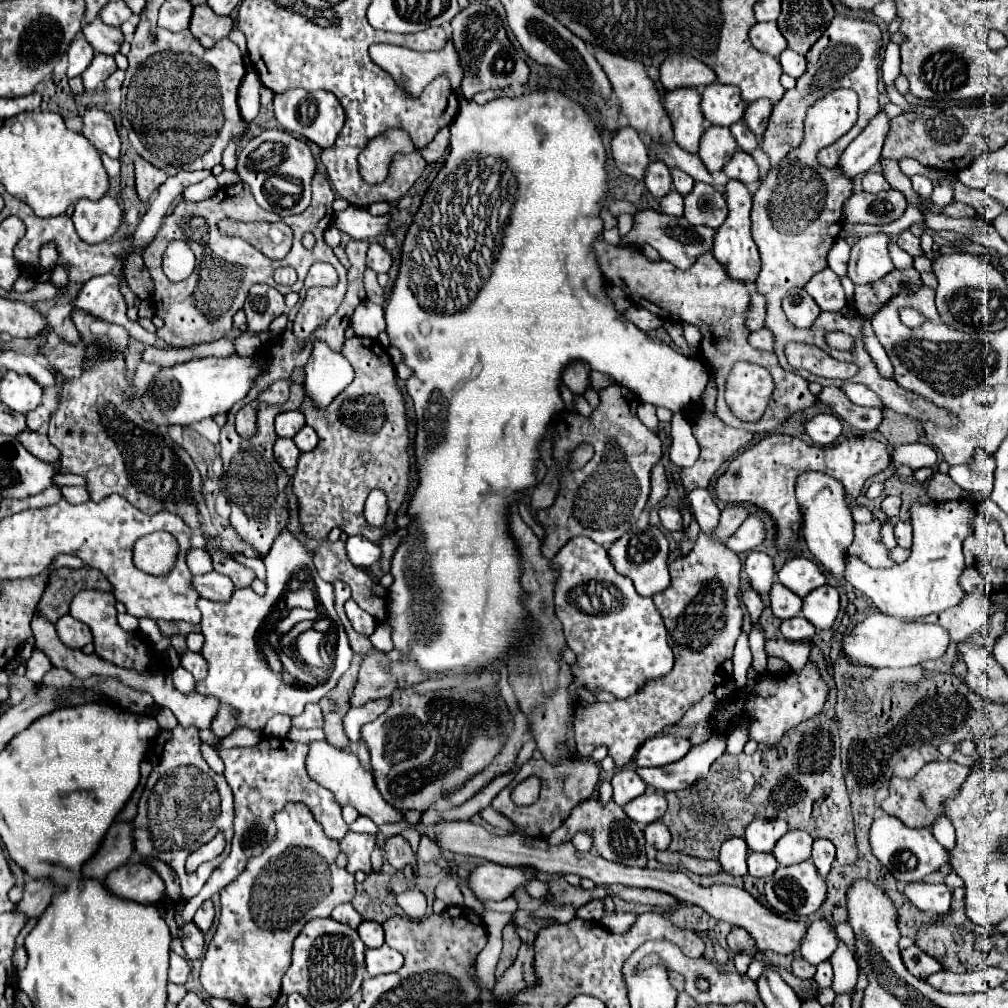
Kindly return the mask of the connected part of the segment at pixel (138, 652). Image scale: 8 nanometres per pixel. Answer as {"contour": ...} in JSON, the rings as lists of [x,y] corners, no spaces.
{"contour":[[[82,591],[74,597],[74,601],[70,605],[70,615],[80,619],[82,623],[86,623],[92,629],[94,647],[96,647],[98,657],[102,657],[104,661],[110,661],[118,667],[146,671],[150,667],[150,663],[154,665],[154,661],[150,659],[150,643],[136,633],[126,633],[124,629],[120,629],[120,625],[116,621],[116,607],[114,605],[116,605],[116,599],[112,593]]]}

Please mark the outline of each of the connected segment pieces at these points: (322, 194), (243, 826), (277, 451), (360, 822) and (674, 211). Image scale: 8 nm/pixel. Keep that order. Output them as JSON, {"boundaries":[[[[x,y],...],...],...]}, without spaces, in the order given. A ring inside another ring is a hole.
{"boundaries":[[[[316,173],[312,179],[312,189],[314,189],[314,199],[310,207],[302,215],[292,215],[292,217],[276,217],[276,213],[264,211],[258,207],[254,201],[248,185],[236,183],[230,187],[222,187],[216,191],[214,197],[200,201],[200,203],[190,203],[190,201],[180,201],[174,211],[164,217],[164,225],[160,227],[160,233],[154,237],[154,241],[146,247],[144,251],[144,263],[154,279],[156,291],[154,291],[154,307],[156,315],[164,319],[164,327],[158,329],[158,337],[164,339],[166,343],[174,347],[192,347],[200,343],[212,343],[216,339],[222,339],[230,333],[232,329],[232,317],[238,309],[242,309],[242,303],[248,297],[248,289],[256,283],[266,283],[280,293],[290,293],[290,291],[300,291],[304,285],[304,277],[314,261],[326,261],[336,267],[339,275],[339,281],[336,287],[320,287],[320,289],[310,289],[310,293],[304,297],[304,307],[298,311],[294,319],[294,335],[300,341],[300,347],[310,339],[310,335],[336,313],[340,307],[347,291],[347,269],[340,263],[340,259],[334,255],[334,251],[324,243],[322,233],[328,229],[332,221],[332,201],[334,193],[330,189],[328,179],[322,173]],[[220,219],[238,219],[238,221],[284,221],[286,225],[292,225],[294,231],[294,245],[290,253],[282,261],[270,261],[264,257],[258,249],[254,249],[250,243],[238,237],[224,237],[218,233],[216,223]],[[312,231],[316,235],[316,247],[314,249],[304,249],[300,239],[302,233]],[[180,239],[188,243],[188,247],[196,255],[196,269],[194,273],[184,279],[182,283],[170,283],[162,279],[162,247],[164,241]],[[278,267],[294,267],[298,273],[298,281],[292,287],[280,287],[274,283],[272,273]]],[[[202,729],[200,739],[204,743],[208,743],[210,747],[218,747],[216,751],[226,765],[224,775],[226,775],[226,781],[228,781],[232,793],[234,793],[234,809],[236,809],[234,837],[232,837],[230,857],[224,859],[220,869],[216,869],[212,873],[212,877],[206,881],[202,891],[196,897],[192,897],[190,901],[186,901],[180,911],[174,913],[174,921],[180,929],[184,927],[184,921],[192,921],[196,909],[206,899],[212,899],[214,893],[224,889],[230,881],[234,881],[242,873],[248,859],[264,853],[264,849],[276,839],[276,823],[272,821],[272,817],[278,809],[284,809],[286,803],[304,803],[310,809],[310,813],[316,817],[316,823],[322,825],[326,837],[332,837],[338,841],[348,831],[348,825],[344,823],[344,819],[340,815],[340,805],[334,801],[334,795],[306,775],[306,767],[304,767],[304,757],[308,753],[306,744],[294,742],[287,737],[284,739],[266,737],[254,747],[222,749],[220,737],[216,737],[212,733],[212,729]]],[[[276,439],[276,443],[274,443],[274,457],[276,457],[276,461],[284,467],[284,469],[292,469],[292,467],[296,467],[296,463],[298,463],[298,455],[300,455],[300,449],[294,445],[294,441],[292,439]]],[[[358,817],[354,823],[350,823],[350,831],[360,831],[360,833],[376,835],[378,827],[372,825],[372,821],[368,817]]],[[[672,189],[668,195],[664,195],[660,199],[660,211],[666,215],[674,215],[674,217],[682,217],[684,211],[684,201],[682,195],[676,193],[676,189]]]]}

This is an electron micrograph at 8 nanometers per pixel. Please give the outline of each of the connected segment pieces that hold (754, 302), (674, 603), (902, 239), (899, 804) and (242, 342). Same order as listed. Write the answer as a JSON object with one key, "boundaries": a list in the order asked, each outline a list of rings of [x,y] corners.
{"boundaries":[[[[754,293],[750,297],[750,307],[748,307],[748,329],[750,331],[758,331],[760,327],[764,327],[764,315],[766,315],[766,299],[758,293]]],[[[700,533],[694,549],[684,559],[670,561],[668,569],[672,577],[670,587],[652,599],[668,629],[674,669],[662,679],[642,685],[628,699],[594,705],[582,701],[580,709],[576,709],[574,723],[574,739],[580,757],[590,757],[596,747],[606,745],[616,765],[624,767],[646,739],[658,735],[664,727],[676,725],[692,705],[732,677],[732,651],[742,633],[744,617],[740,605],[742,565],[738,555],[724,543]]],[[[902,231],[902,233],[898,235],[898,245],[900,245],[908,255],[912,255],[912,257],[922,255],[922,251],[920,251],[920,239],[914,237],[910,231]]],[[[934,761],[924,765],[914,777],[910,779],[890,779],[890,795],[882,801],[882,809],[894,817],[898,817],[908,827],[930,827],[936,817],[942,815],[940,803],[944,797],[952,797],[958,793],[960,785],[964,783],[966,775],[970,773],[968,767],[962,767],[954,761]]],[[[240,333],[234,343],[236,343],[236,355],[240,355],[240,357],[250,357],[262,347],[260,337],[258,335],[248,335],[248,333],[246,335]]]]}

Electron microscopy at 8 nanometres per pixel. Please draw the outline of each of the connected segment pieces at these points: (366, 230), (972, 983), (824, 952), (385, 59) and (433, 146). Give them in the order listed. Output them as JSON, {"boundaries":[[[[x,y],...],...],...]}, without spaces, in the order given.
{"boundaries":[[[[348,207],[342,213],[336,215],[334,227],[338,227],[342,233],[348,233],[352,239],[370,239],[376,235],[386,235],[386,249],[391,253],[397,248],[395,238],[386,229],[388,215],[372,217],[368,209],[360,207]]],[[[940,971],[926,979],[932,987],[948,994],[983,993],[990,987],[988,971],[965,972],[961,974]]],[[[818,919],[808,927],[808,933],[806,933],[804,941],[800,943],[800,955],[810,965],[818,965],[818,963],[830,959],[830,955],[836,949],[836,943],[838,943],[838,939],[834,933],[834,925]]],[[[452,39],[444,43],[444,49],[438,51],[410,51],[408,47],[398,47],[398,45],[372,45],[370,47],[370,57],[376,65],[380,65],[390,77],[402,77],[398,83],[410,97],[420,97],[424,87],[430,85],[436,77],[448,75],[448,79],[460,79],[464,77],[464,69],[460,65],[460,57],[456,53],[456,47],[452,45]]],[[[442,129],[434,137],[434,141],[426,149],[422,149],[420,153],[424,155],[427,163],[436,163],[444,156],[444,151],[448,149],[448,145],[450,145],[450,133],[448,133],[448,129]]]]}

